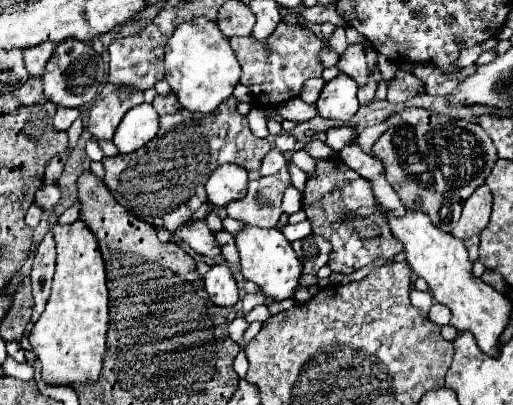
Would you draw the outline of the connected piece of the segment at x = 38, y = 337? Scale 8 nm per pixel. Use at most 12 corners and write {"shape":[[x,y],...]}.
{"shape":[[53,228],[57,266],[29,344],[51,386],[95,382],[109,292],[95,236]]}

